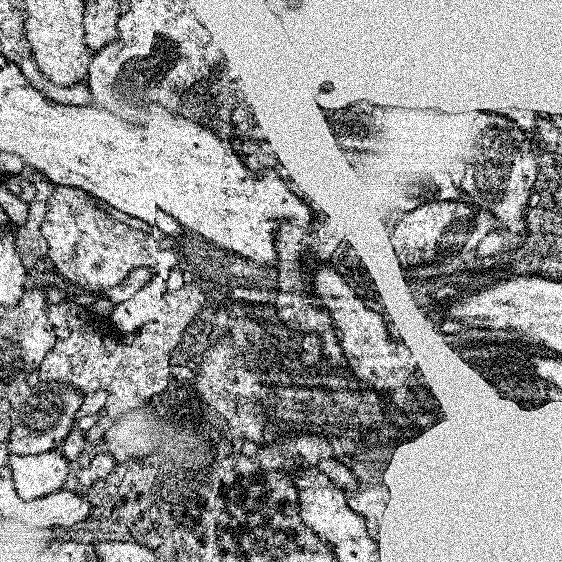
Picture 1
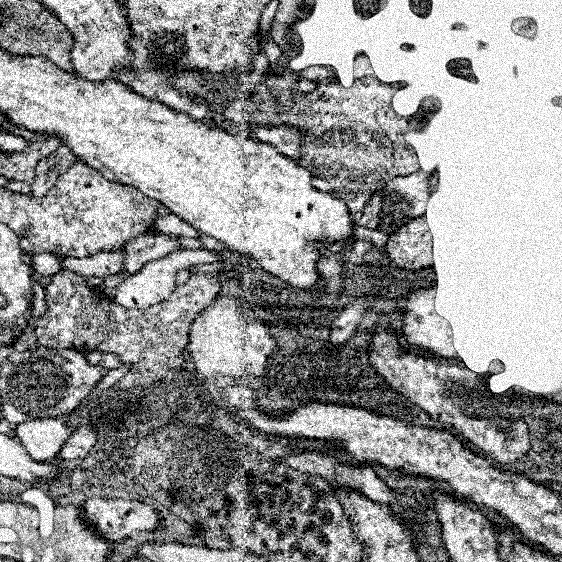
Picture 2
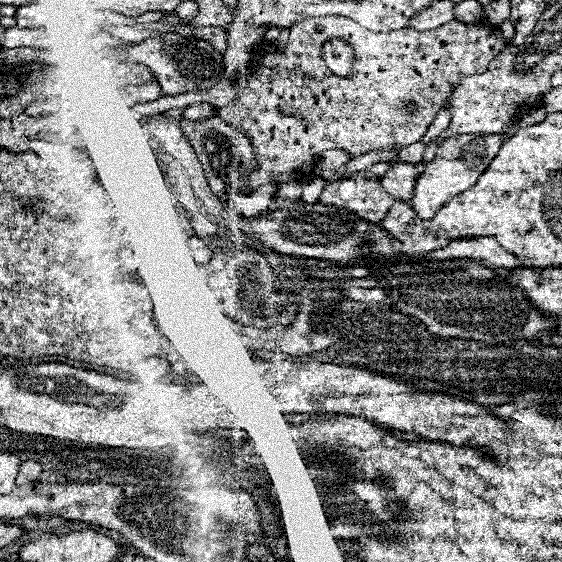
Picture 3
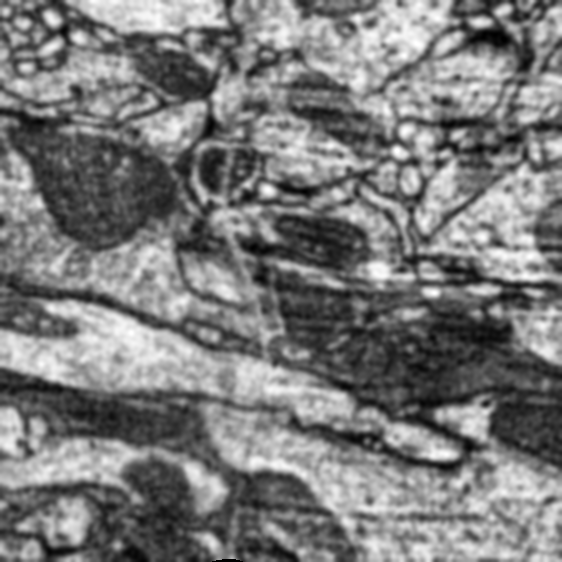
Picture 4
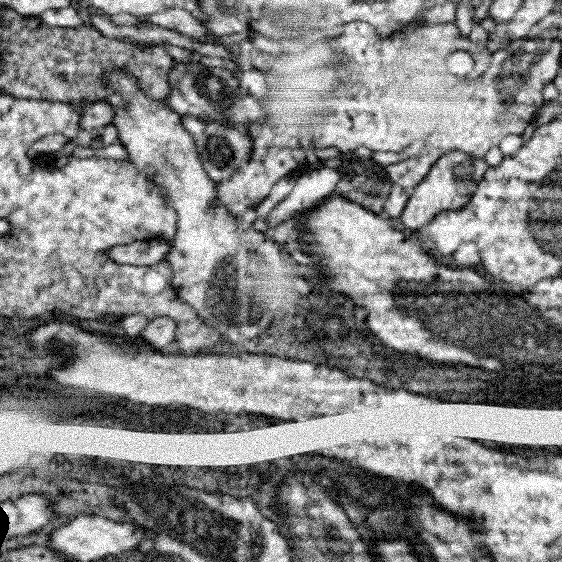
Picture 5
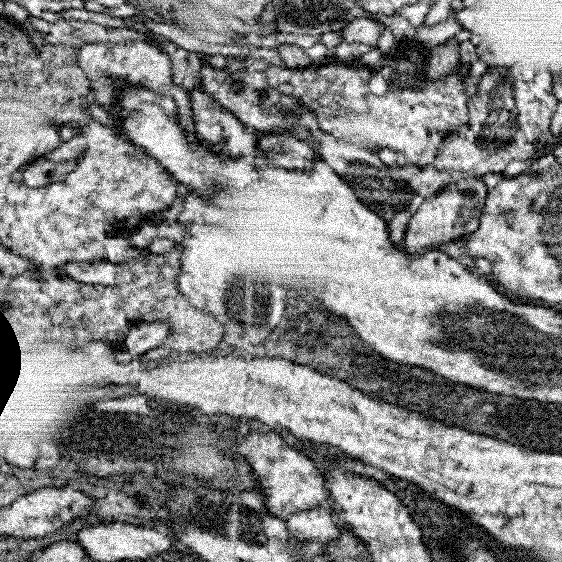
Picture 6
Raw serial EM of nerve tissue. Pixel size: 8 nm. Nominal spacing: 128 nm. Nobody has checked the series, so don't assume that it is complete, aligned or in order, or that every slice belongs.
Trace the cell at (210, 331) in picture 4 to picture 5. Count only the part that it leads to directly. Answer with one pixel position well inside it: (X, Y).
(159, 334)

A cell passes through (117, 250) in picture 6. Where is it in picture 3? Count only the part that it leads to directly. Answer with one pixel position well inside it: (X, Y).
(197, 251)

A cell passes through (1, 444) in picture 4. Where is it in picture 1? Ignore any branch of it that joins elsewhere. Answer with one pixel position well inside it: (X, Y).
(36, 477)

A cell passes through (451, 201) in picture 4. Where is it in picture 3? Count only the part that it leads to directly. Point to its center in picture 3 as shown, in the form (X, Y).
(445, 179)

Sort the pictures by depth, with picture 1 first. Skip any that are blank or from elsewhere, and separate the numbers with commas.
1, 2, 6, 5, 3, 4

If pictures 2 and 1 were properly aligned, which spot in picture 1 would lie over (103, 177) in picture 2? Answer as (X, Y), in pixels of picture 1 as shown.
(96, 199)

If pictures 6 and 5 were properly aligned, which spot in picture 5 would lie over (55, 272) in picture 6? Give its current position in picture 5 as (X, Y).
(66, 249)

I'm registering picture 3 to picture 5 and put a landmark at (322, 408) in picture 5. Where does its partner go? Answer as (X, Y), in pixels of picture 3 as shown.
(355, 406)

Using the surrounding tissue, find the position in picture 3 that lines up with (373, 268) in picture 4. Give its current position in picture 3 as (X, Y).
(369, 246)

